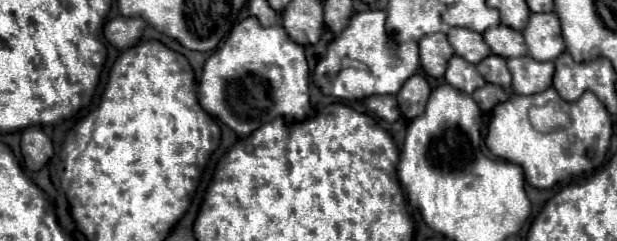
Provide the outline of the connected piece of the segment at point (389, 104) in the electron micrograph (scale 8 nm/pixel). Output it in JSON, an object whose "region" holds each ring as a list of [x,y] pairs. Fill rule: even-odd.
{"region":[[[369,96],[365,98],[365,106],[381,120],[395,122],[399,118],[395,96]]]}

